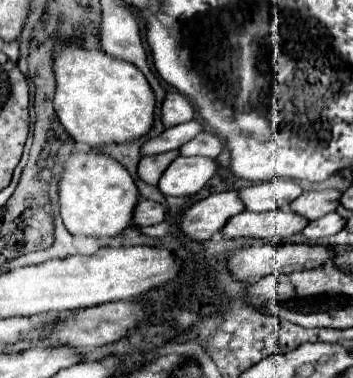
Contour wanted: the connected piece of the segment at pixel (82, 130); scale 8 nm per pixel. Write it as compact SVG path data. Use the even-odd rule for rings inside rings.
M59 48L55 54L55 112L75 142L91 148L129 144L147 136L155 122L155 94L145 76L129 62L115 62L105 52Z

